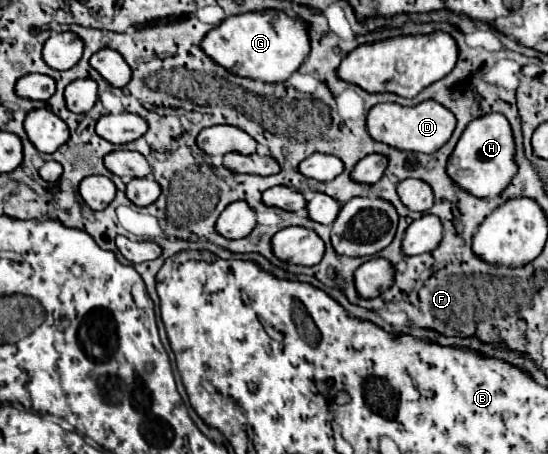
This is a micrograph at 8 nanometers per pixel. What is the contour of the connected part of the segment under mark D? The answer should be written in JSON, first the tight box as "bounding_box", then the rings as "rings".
{"bounding_box":[367,99,457,153],"rings":[[[433,99],[417,103],[413,107],[403,107],[399,103],[379,103],[367,115],[367,131],[373,139],[415,153],[437,151],[441,145],[449,141],[455,127],[457,127],[457,117],[451,111],[447,111],[447,107],[443,107]]]}

